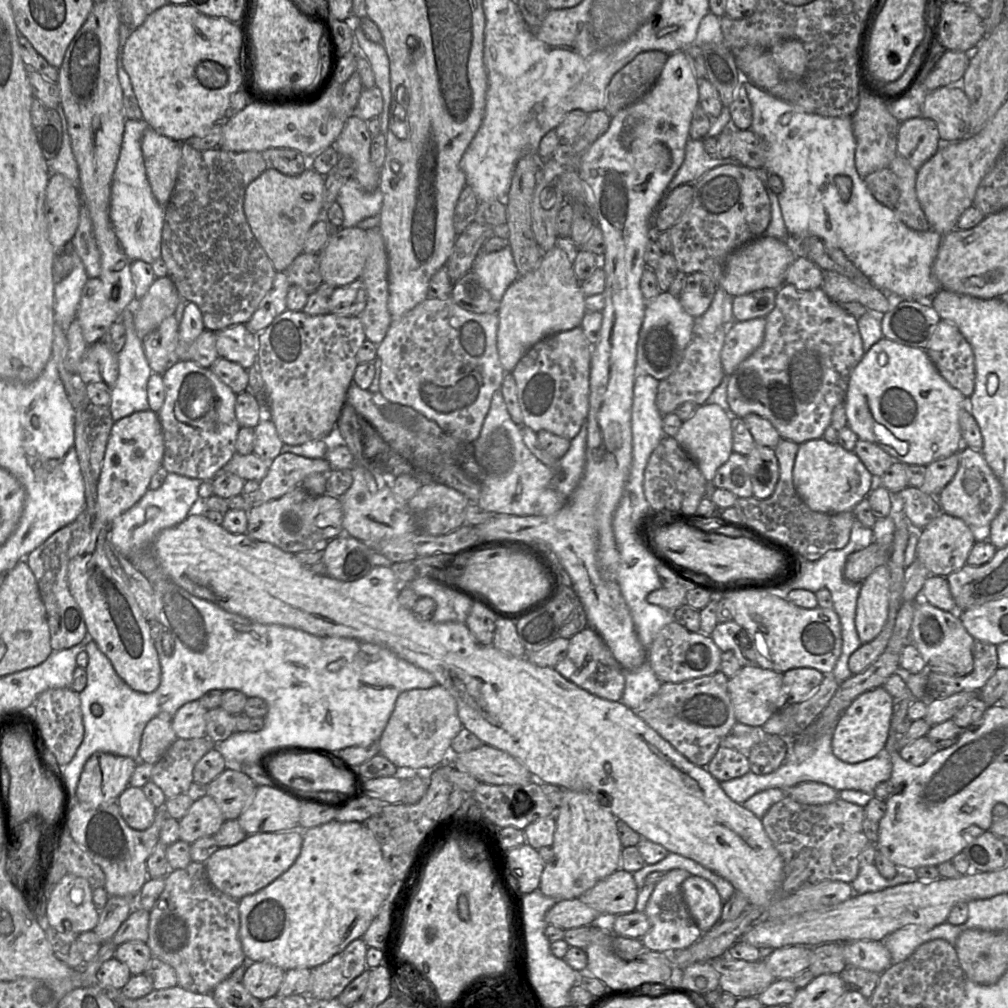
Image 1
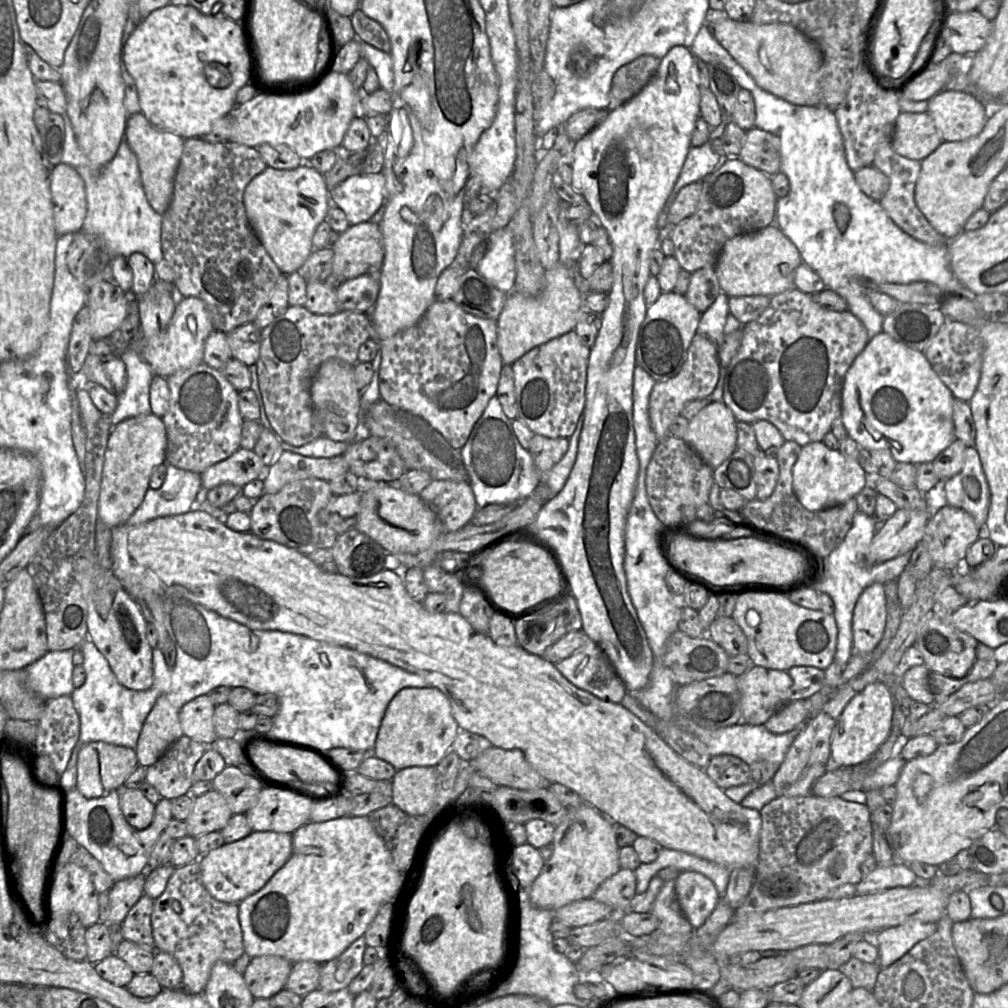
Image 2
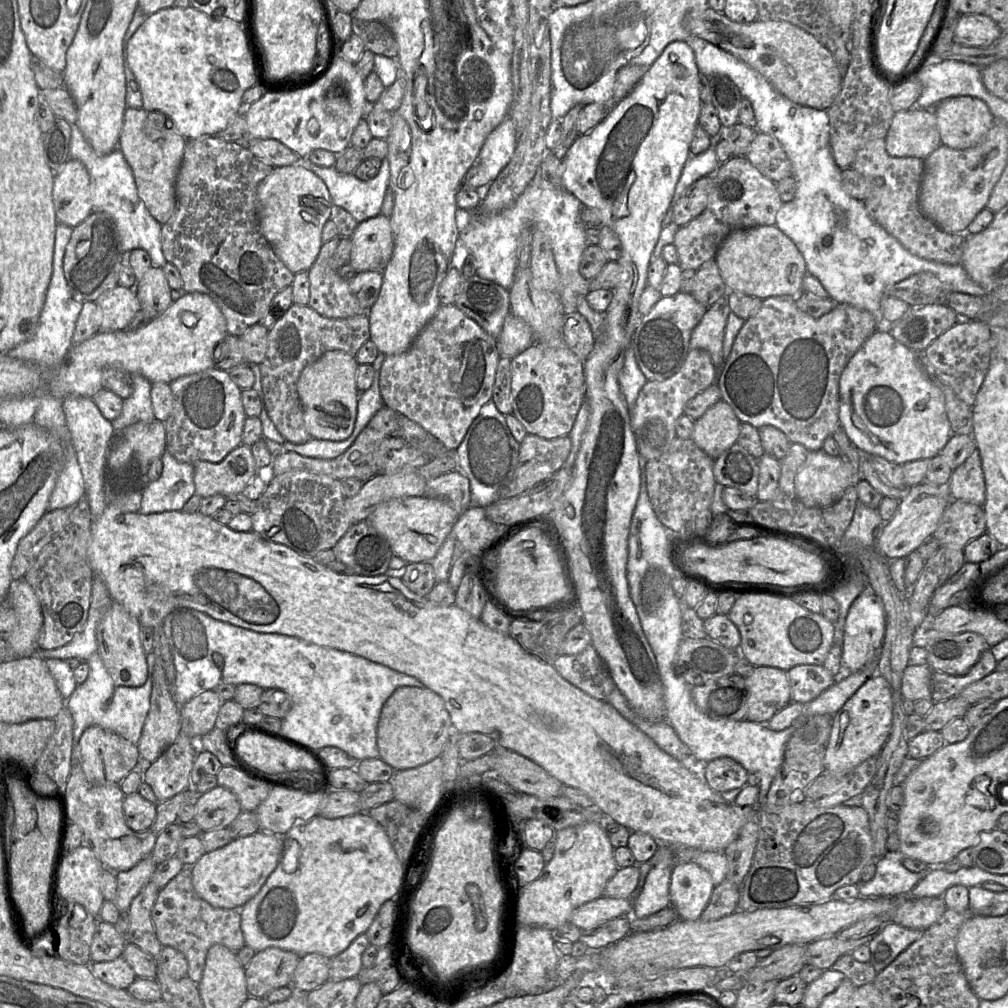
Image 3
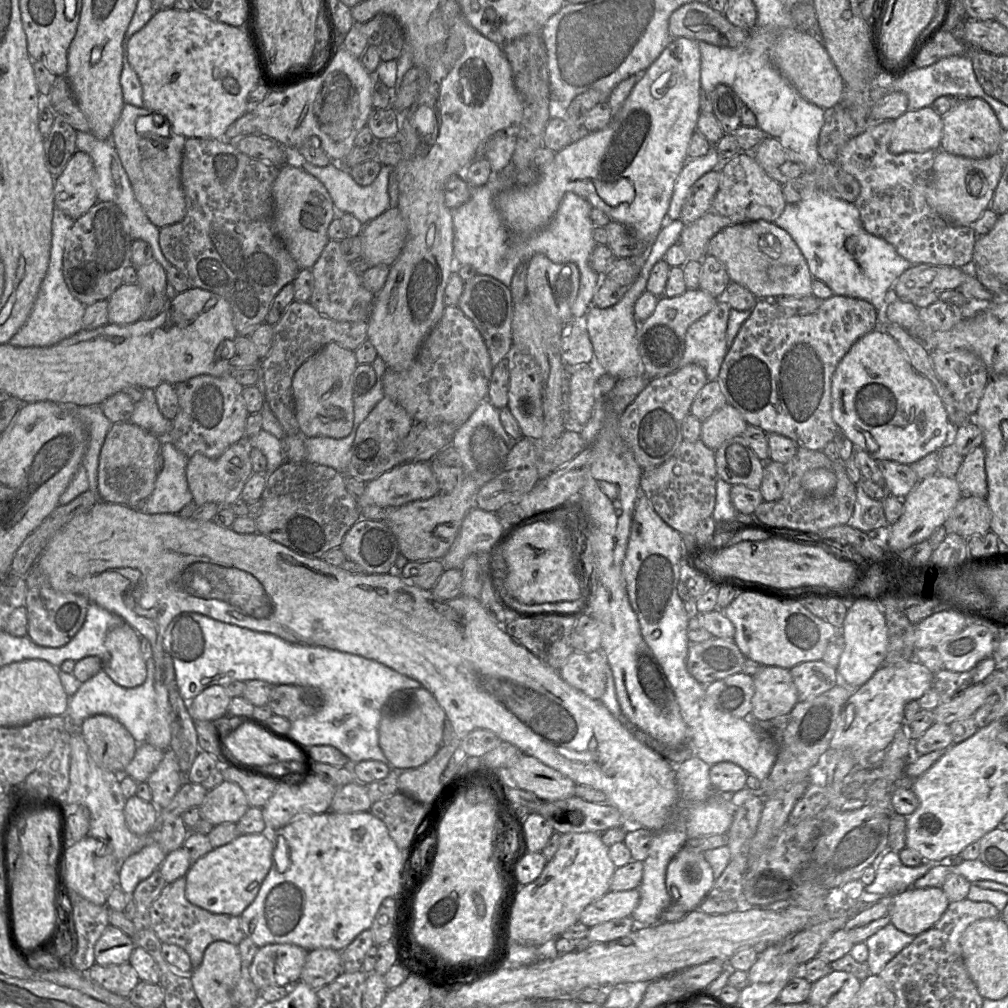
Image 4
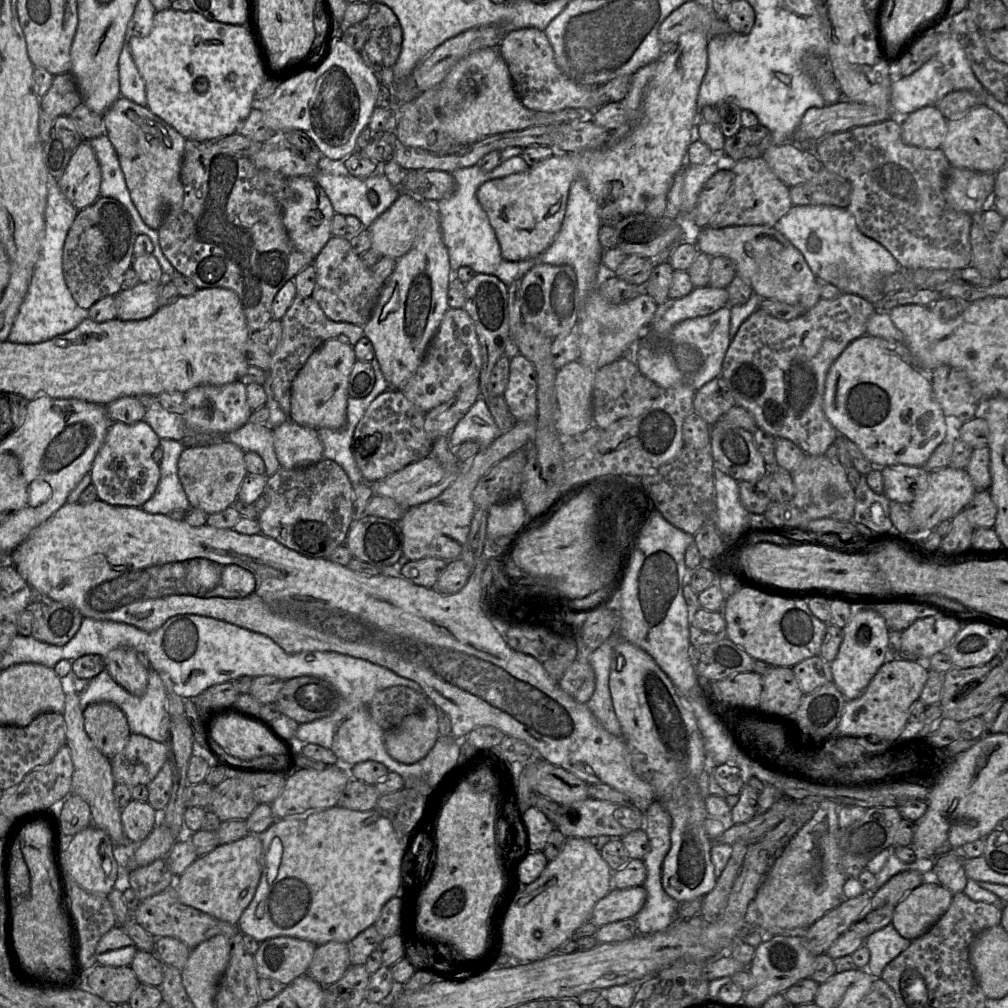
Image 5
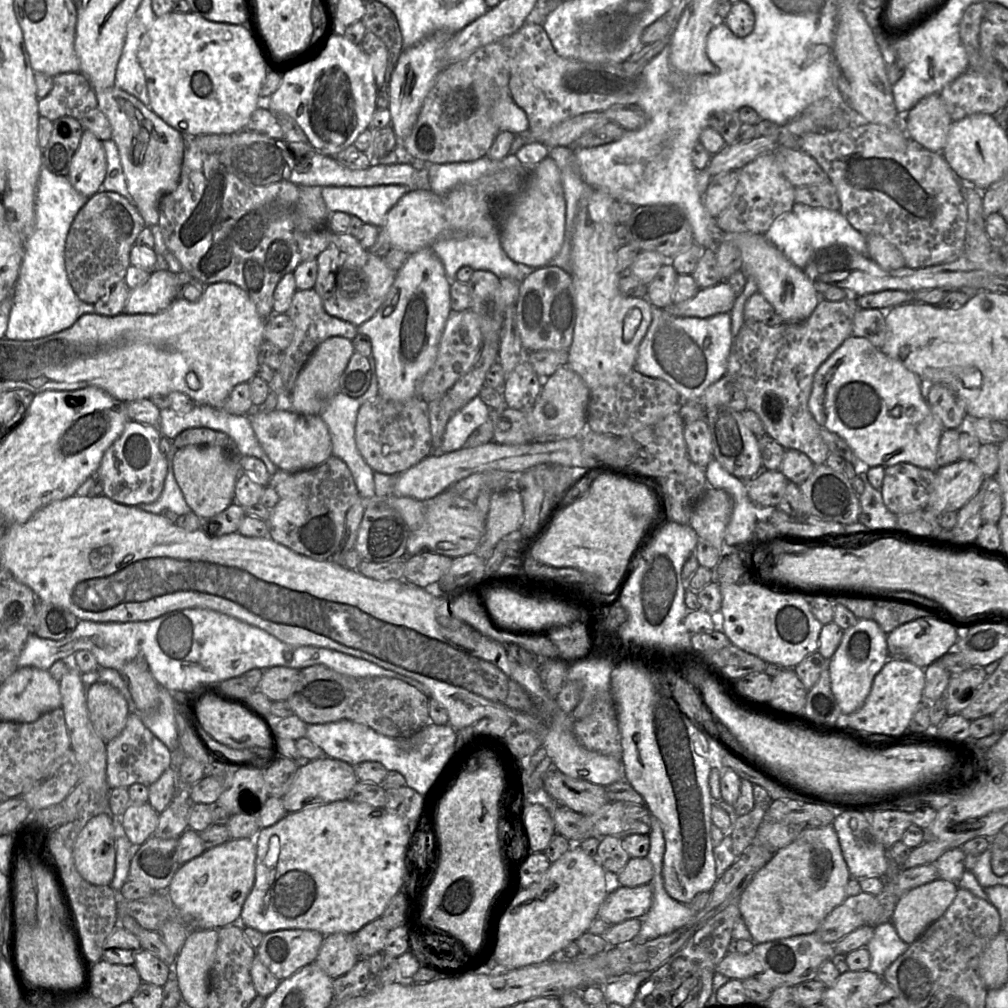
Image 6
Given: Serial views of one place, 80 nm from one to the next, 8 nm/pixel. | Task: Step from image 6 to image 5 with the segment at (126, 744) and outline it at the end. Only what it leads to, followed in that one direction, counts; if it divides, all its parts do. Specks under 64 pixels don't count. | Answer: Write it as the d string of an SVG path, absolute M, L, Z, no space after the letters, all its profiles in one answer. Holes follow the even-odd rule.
M132 734L128 743L110 762L116 784L134 787L148 785L168 760L167 744L140 734Z

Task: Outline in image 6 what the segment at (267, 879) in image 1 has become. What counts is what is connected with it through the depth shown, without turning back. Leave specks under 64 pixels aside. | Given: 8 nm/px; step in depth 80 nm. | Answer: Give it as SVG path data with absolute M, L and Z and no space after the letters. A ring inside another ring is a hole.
M254 838L230 839L179 866L166 890L191 930L220 929L240 921L243 904L255 881Z

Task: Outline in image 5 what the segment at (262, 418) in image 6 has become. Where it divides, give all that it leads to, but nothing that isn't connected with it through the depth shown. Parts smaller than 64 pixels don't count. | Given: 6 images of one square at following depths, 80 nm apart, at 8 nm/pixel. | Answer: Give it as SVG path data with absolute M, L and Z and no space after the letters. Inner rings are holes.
M287 419L272 429L273 445L280 467L293 469L323 459L318 429L299 425Z

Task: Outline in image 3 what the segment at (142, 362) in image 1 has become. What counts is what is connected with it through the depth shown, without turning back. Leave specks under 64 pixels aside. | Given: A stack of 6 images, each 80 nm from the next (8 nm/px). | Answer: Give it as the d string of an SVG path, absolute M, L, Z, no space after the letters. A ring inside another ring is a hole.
M139 374L130 375L133 392L123 400L122 412L111 421L115 433L137 422L150 423L155 420L151 402L152 383Z

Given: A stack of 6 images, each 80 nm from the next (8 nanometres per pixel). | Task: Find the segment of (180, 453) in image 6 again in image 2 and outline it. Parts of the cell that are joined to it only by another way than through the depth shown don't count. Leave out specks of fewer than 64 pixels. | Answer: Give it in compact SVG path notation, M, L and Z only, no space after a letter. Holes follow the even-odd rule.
M239 448L227 459L208 467L200 478L202 487L207 490L224 483L243 487L250 481L262 478L265 471L265 465L253 450Z

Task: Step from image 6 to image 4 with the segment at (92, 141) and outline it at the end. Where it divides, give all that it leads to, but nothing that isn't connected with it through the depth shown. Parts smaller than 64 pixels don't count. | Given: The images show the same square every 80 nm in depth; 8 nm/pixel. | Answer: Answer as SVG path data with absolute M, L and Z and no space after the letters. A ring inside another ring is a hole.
M76 151L63 172L55 177L55 207L76 221L97 202L93 160L86 152Z

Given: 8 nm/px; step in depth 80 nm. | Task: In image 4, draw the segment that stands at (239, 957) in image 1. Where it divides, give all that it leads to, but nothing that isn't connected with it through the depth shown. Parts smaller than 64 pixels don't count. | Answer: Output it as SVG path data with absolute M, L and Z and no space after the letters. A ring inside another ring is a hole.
M185 877L166 884L150 907L150 921L160 941L183 948L195 969L202 963L204 952L211 943L222 940L238 946L246 935L241 929L240 917L214 914L190 903L185 896L185 889Z

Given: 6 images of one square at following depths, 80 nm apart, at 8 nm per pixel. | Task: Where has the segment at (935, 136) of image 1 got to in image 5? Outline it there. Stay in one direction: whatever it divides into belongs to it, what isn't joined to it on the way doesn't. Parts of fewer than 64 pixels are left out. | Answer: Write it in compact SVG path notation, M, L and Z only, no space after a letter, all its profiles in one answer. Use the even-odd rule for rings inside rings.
M936 105L925 106L901 118L901 137L910 146L940 149L947 126L948 120Z

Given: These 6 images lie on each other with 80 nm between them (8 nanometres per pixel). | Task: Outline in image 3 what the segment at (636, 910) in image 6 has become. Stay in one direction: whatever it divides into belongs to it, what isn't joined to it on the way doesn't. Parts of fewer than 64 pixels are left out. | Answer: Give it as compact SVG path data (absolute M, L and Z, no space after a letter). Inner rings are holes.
M601 896L577 908L570 917L570 922L581 930L596 927L611 919L631 915L632 898L614 898Z

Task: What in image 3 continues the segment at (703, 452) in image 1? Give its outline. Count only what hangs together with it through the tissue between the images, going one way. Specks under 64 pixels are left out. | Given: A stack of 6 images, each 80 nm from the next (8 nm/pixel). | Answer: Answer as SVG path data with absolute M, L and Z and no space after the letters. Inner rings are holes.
M720 400L694 421L691 439L715 460L737 442L740 424L731 406Z

